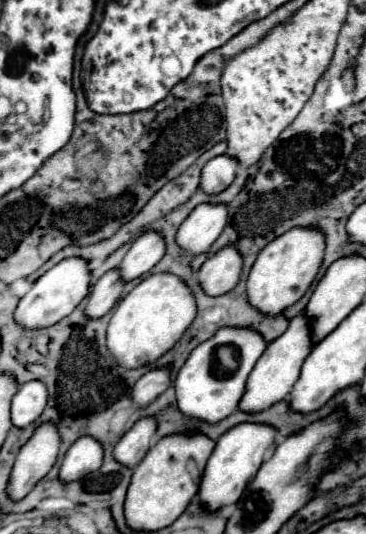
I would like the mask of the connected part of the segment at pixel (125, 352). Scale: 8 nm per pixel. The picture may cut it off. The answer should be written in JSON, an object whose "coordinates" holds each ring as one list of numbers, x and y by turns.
{"coordinates":[[153,274,119,300,107,326,107,350,123,368,141,368,169,352,195,318,195,302,189,288,173,274]]}

